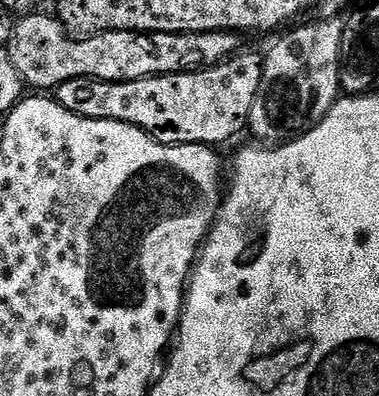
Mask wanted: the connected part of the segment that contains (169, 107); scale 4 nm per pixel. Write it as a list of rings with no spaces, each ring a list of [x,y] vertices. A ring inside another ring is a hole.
[[[241,52],[233,54],[231,58],[227,58],[225,62],[214,68],[206,68],[198,72],[167,74],[133,82],[103,82],[93,78],[66,80],[66,84],[56,87],[54,97],[58,104],[62,104],[62,108],[78,116],[86,116],[90,120],[125,122],[134,128],[142,128],[142,132],[146,132],[162,144],[171,146],[198,144],[220,148],[223,142],[230,141],[235,134],[245,133],[248,130],[250,108],[254,108],[254,96],[258,96],[258,84],[262,84],[263,71],[264,60],[259,53],[256,55]]]

